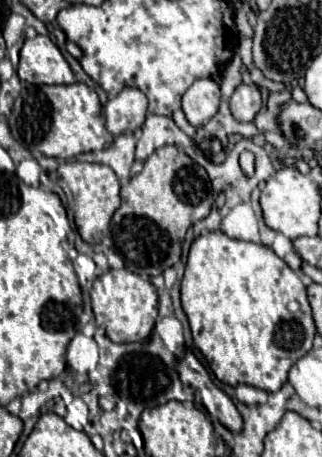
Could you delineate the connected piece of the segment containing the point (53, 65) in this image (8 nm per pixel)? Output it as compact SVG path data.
M36 35L34 39L24 41L20 49L17 75L32 85L64 85L76 81L60 49L52 43L50 37L44 35Z

